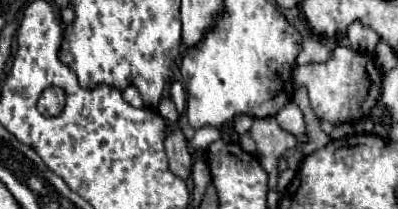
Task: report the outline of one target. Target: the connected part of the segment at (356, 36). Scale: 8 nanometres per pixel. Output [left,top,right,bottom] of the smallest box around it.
[347,22,379,54]

